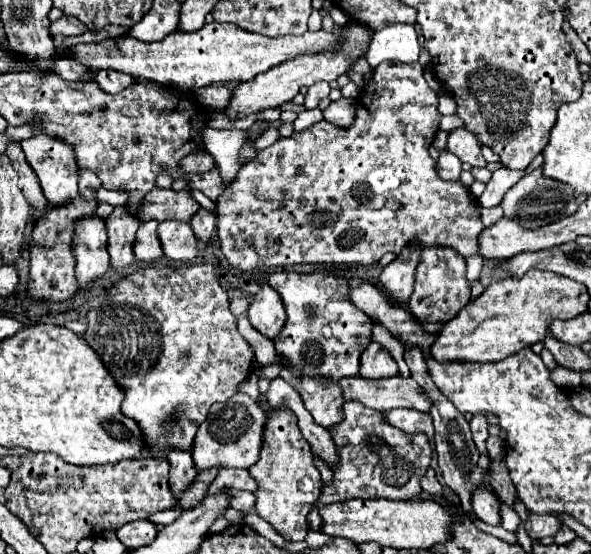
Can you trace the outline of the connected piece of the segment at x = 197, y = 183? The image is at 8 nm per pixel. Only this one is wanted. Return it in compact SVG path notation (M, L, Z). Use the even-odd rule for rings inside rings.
M213 168L211 172L199 176L199 174L189 174L187 176L189 182L191 182L191 188L197 188L201 190L207 198L211 198L213 202L217 200L217 196L225 190L225 184L221 182L221 176L219 176L219 168Z

